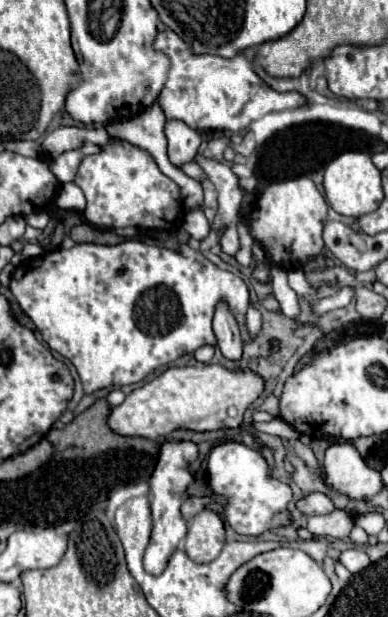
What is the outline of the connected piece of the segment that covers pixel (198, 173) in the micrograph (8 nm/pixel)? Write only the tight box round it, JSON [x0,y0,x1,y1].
[181,162,207,182]

